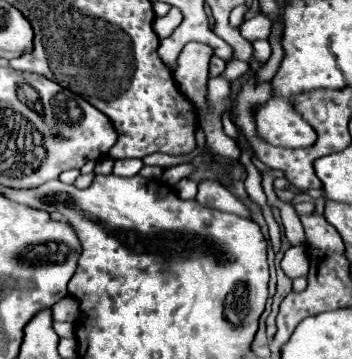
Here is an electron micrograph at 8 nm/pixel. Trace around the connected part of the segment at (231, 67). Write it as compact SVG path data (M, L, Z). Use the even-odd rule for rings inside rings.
M233 59L226 64L226 69L221 76L230 79L231 81L239 78L249 70L250 66L245 61Z

